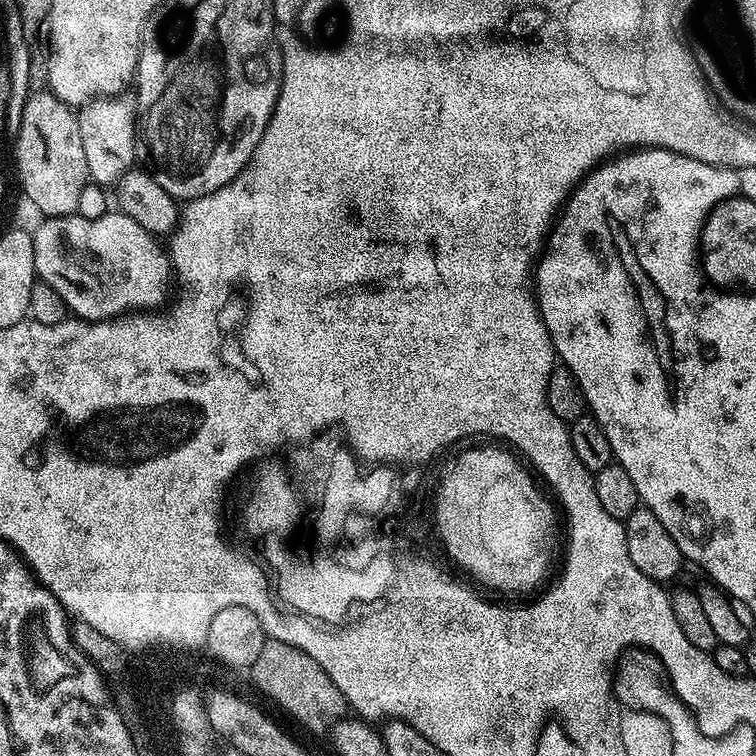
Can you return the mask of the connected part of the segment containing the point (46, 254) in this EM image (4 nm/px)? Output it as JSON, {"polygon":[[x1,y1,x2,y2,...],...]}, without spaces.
{"polygon":[[109,210,107,213,105,213,104,216,102,216,100,218,94,218,93,220,91,220,90,218,80,217,77,214,73,214,70,216,53,216,51,218,44,218,44,219,41,219,39,222,41,224,38,225,37,228,34,228,34,231,32,232,32,241,34,242,34,266,36,267,36,275,37,275,37,277,39,277,39,279,41,281,43,281,43,283,48,284,52,289,55,290,55,292,58,294,58,298,62,298,62,302,66,302,68,311,69,311,69,313,71,313,71,315,73,317,76,317,76,318,79,318,82,320,86,320,89,322,108,322,108,321,111,321,113,318,120,318,120,317,123,317,125,314,135,313,137,311,137,310,135,310,135,308,154,308,154,309,150,309,150,310,156,310,156,307,158,307,159,304,162,303,163,300,167,298,168,283,171,282,172,276,173,276,173,280,174,280,174,267,172,264,171,255,169,255,169,253,166,251,165,245,163,248,162,245,156,244,155,238,152,237,155,235,153,235,153,233,151,231,149,231,149,229,144,228,138,222,134,222,134,218,130,218,129,216,127,216,127,214,125,214,124,211,116,210,116,212,115,212,115,210]]}

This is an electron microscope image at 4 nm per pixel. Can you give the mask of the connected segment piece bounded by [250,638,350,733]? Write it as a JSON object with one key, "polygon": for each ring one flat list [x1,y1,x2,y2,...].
{"polygon":[[265,639,262,654,258,654,258,662,250,669,252,680,281,708,289,712,300,724,305,724,312,732,327,733,333,725,339,724,349,715,350,709,344,695,330,682,330,674,310,658,302,650,290,646,286,642]]}

